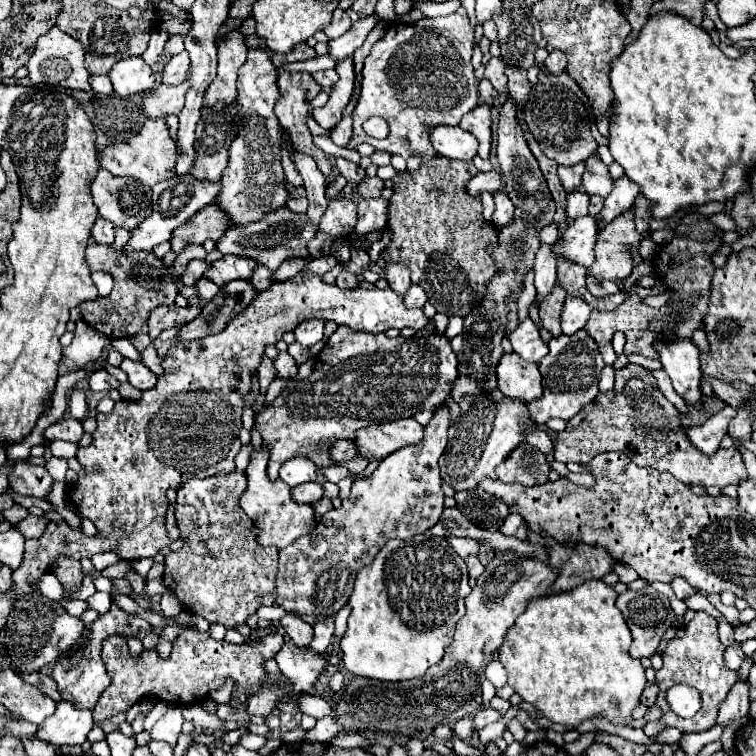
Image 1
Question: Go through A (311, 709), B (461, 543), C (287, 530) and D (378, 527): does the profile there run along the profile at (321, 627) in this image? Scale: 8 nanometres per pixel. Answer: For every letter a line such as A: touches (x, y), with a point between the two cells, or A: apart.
A: apart
B: apart
C: apart
D: touches (326, 617)

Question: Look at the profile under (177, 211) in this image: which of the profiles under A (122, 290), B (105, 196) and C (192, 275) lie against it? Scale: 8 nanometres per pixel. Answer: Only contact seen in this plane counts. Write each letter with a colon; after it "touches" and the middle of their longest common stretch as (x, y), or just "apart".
A: touches (134, 251)
B: touches (151, 210)
C: apart

